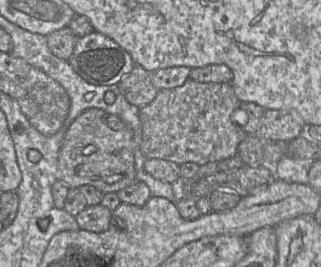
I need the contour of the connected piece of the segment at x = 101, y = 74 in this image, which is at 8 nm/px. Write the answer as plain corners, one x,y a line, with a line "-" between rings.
95,30
78,38
68,61
77,74
95,85
118,84
135,66
127,50

